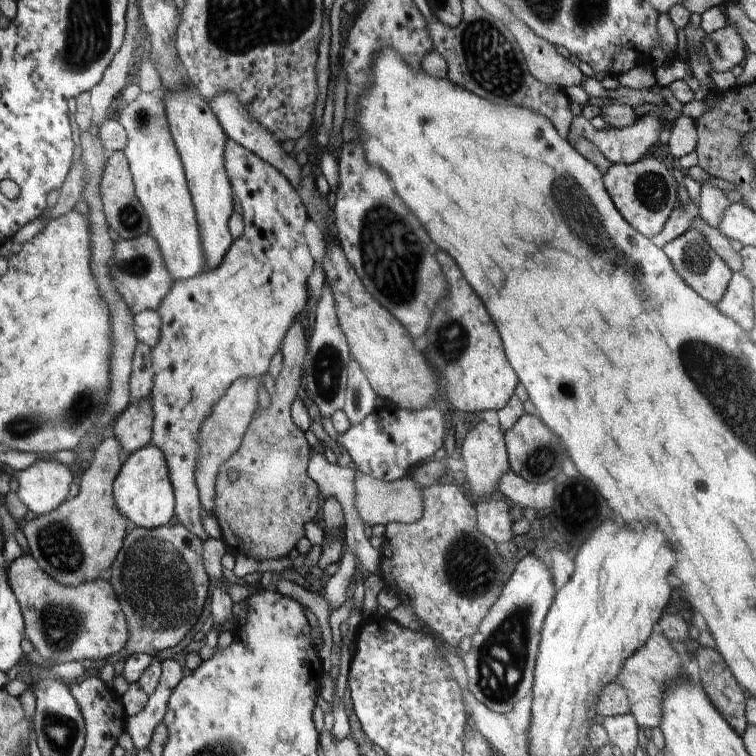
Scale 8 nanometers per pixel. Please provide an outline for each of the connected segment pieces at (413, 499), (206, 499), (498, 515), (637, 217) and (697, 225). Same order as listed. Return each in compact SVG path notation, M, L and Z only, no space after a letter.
M361 471L355 474L354 488L356 492L356 512L362 520L362 524L374 526L382 524L387 526L391 523L407 523L417 522L422 518L422 510L424 504L424 496L422 496L422 486L418 482L414 482L409 476L396 481L384 481L363 474Z
M262 377L256 378L240 378L233 384L230 384L228 390L224 390L222 398L212 406L212 414L208 418L204 418L200 432L198 432L198 464L196 464L196 472L194 478L199 491L200 503L202 511L205 513L213 513L214 498L216 497L216 480L220 466L224 462L228 462L232 458L232 454L240 448L242 438L252 421L252 416L259 407L258 386Z
M499 496L474 505L476 526L486 538L490 538L496 545L512 541L513 521L509 512L511 504L508 501Z
M645 156L630 165L611 163L603 175L603 182L614 207L628 225L650 240L664 229L671 212L679 203L678 183L672 170L658 158Z
M696 216L690 222L690 228L698 230L704 236L708 246L718 254L718 257L732 270L732 273L741 273L742 260L740 260L740 254L733 250L730 240L720 230L707 224L700 216Z

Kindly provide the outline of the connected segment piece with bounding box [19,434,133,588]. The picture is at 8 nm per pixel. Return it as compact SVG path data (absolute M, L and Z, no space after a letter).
M105 435L95 446L90 466L80 478L78 496L66 500L49 514L36 516L19 525L28 541L30 555L54 582L74 588L82 582L98 580L107 575L116 560L124 538L133 528L132 522L118 512L113 500L113 483L122 469L124 457L114 435Z

